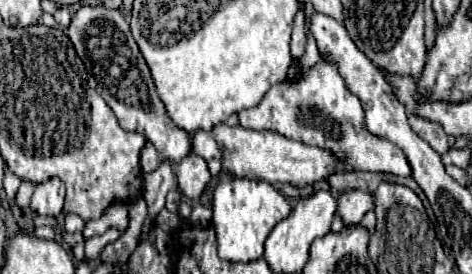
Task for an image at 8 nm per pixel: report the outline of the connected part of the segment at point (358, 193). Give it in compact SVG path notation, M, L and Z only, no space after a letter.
M355 189L339 197L337 215L341 215L345 225L357 225L363 219L363 215L371 209L373 209L373 195L369 191Z

